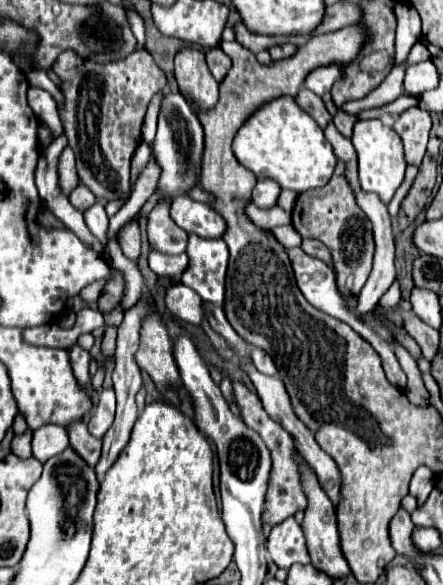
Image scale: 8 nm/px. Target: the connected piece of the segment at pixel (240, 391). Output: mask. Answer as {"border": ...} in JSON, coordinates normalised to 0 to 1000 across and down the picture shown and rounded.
{"border":[[[530,651],[526,655],[526,665],[530,665],[530,682],[540,689],[540,699],[544,699],[544,709],[549,709],[549,720],[576,733],[589,750],[598,754],[603,768],[612,771],[612,785],[616,785],[616,802],[612,802],[612,819],[607,819],[607,839],[603,839],[603,860],[598,860],[598,877],[594,877],[594,887],[607,894],[607,897],[621,897],[657,880],[666,880],[670,870],[688,870],[693,856],[688,856],[688,846],[679,839],[679,829],[675,829],[675,805],[670,805],[670,791],[661,788],[661,771],[666,771],[666,761],[661,761],[661,750],[657,744],[630,726],[621,723],[594,699],[585,679],[576,672],[567,672],[544,651]]]}

